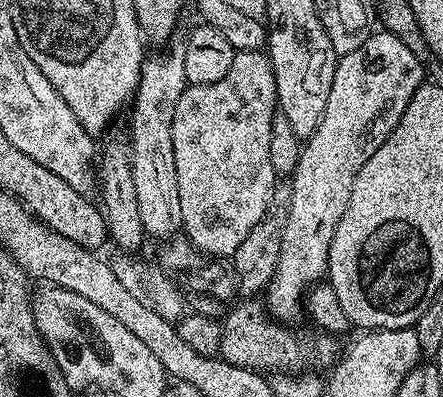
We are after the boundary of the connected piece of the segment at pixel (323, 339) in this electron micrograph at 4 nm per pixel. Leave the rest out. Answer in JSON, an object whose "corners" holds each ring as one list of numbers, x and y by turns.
{"corners":[[256,297,241,300,228,315,223,318,219,358,232,366,252,369,254,372,296,375,303,372,314,357,324,363,335,362,340,353,337,338,331,334,318,333,314,342,306,336,290,329,270,316,265,304]]}

